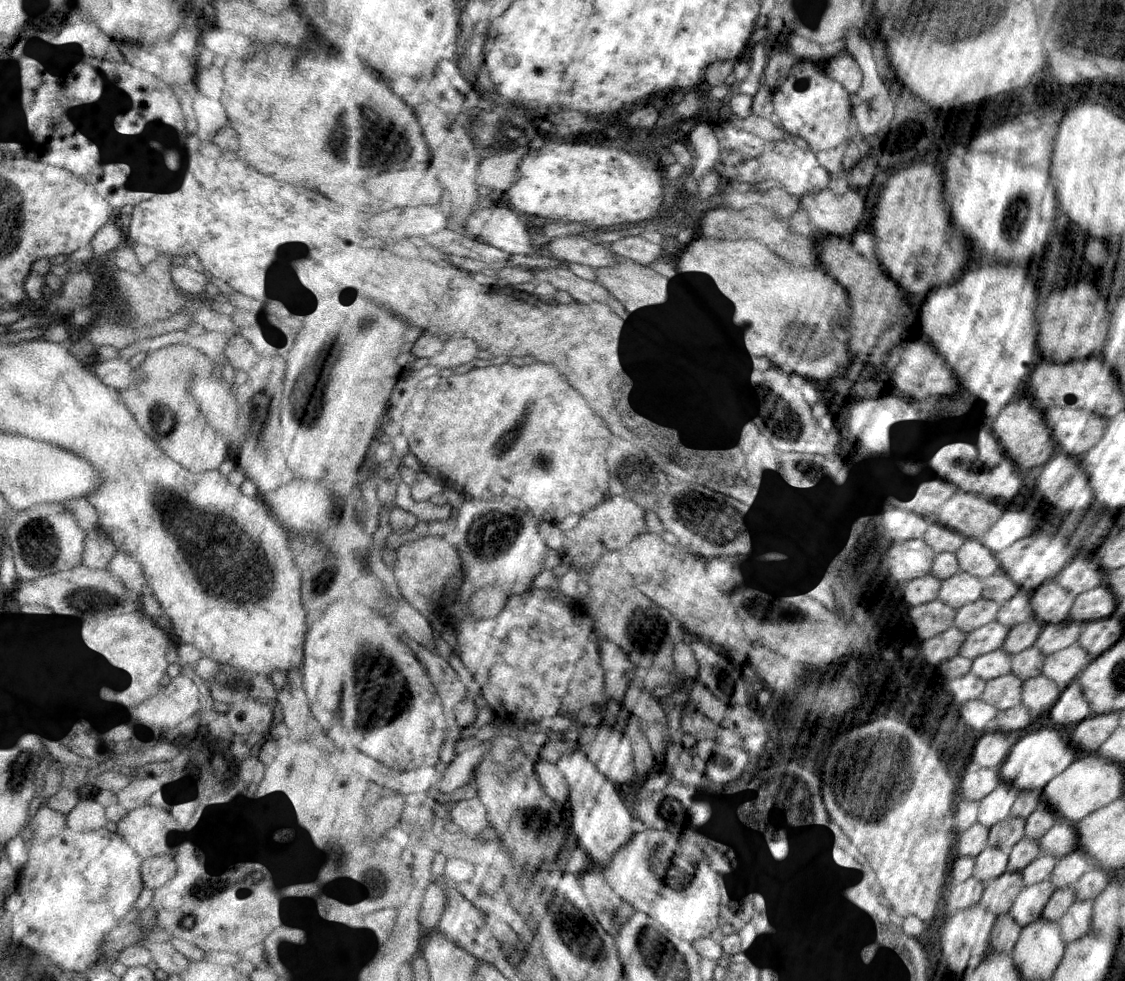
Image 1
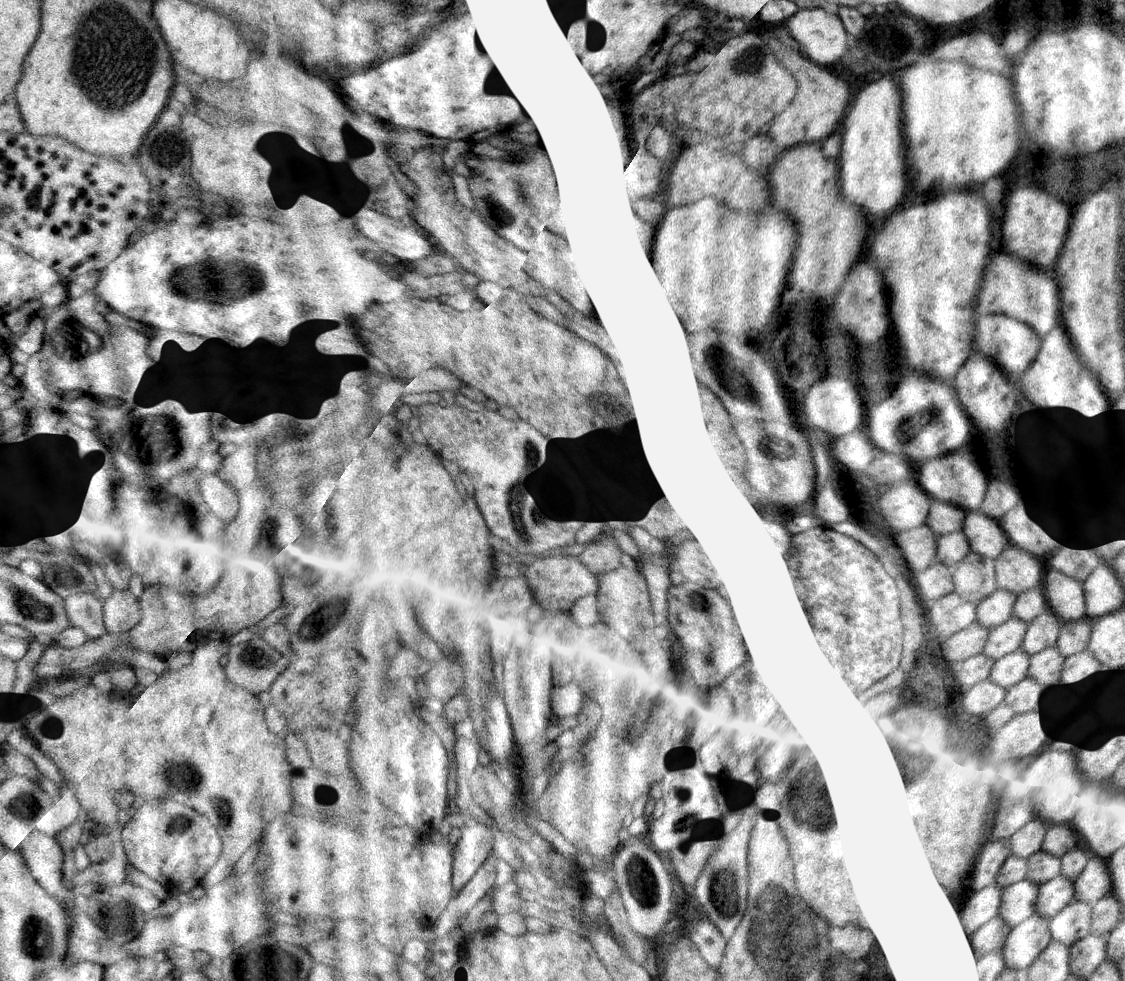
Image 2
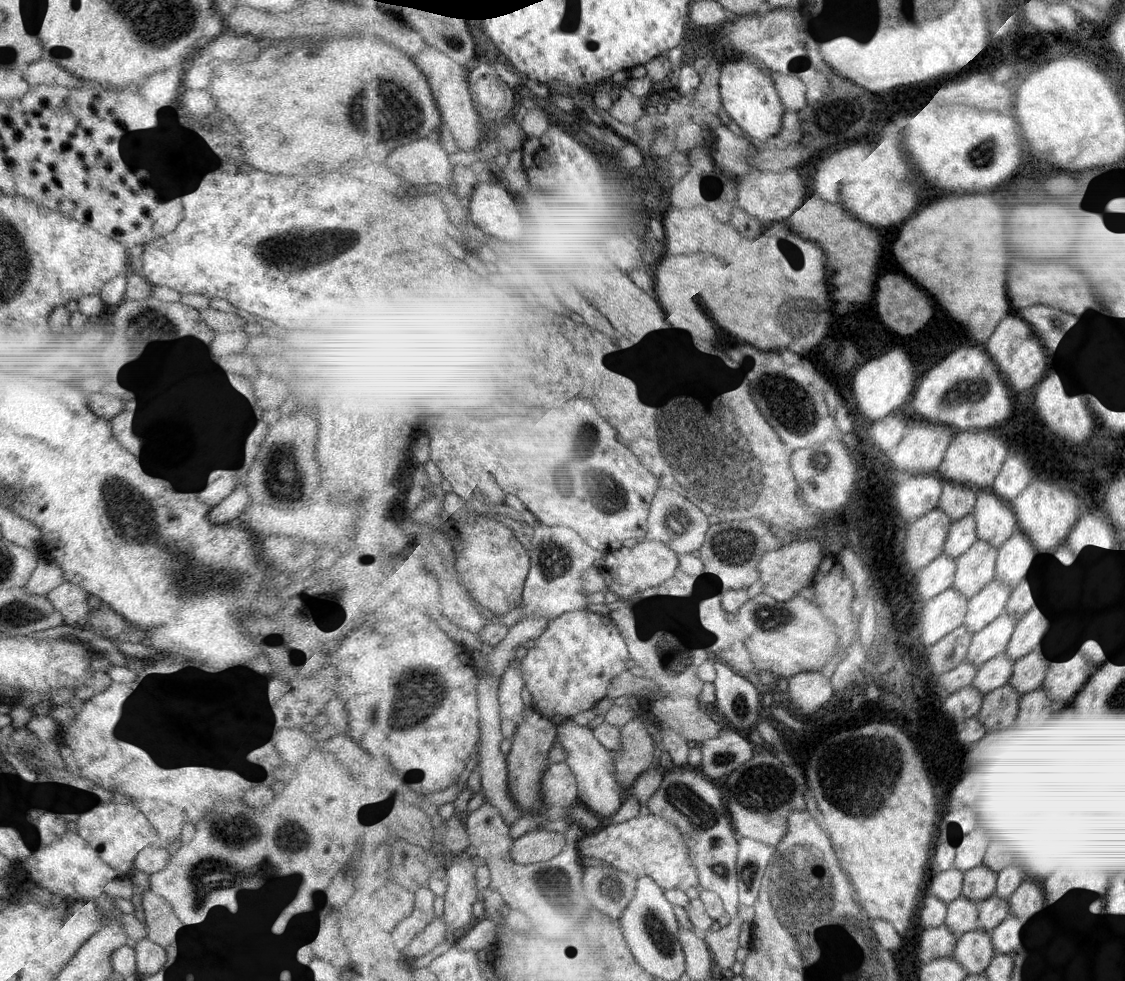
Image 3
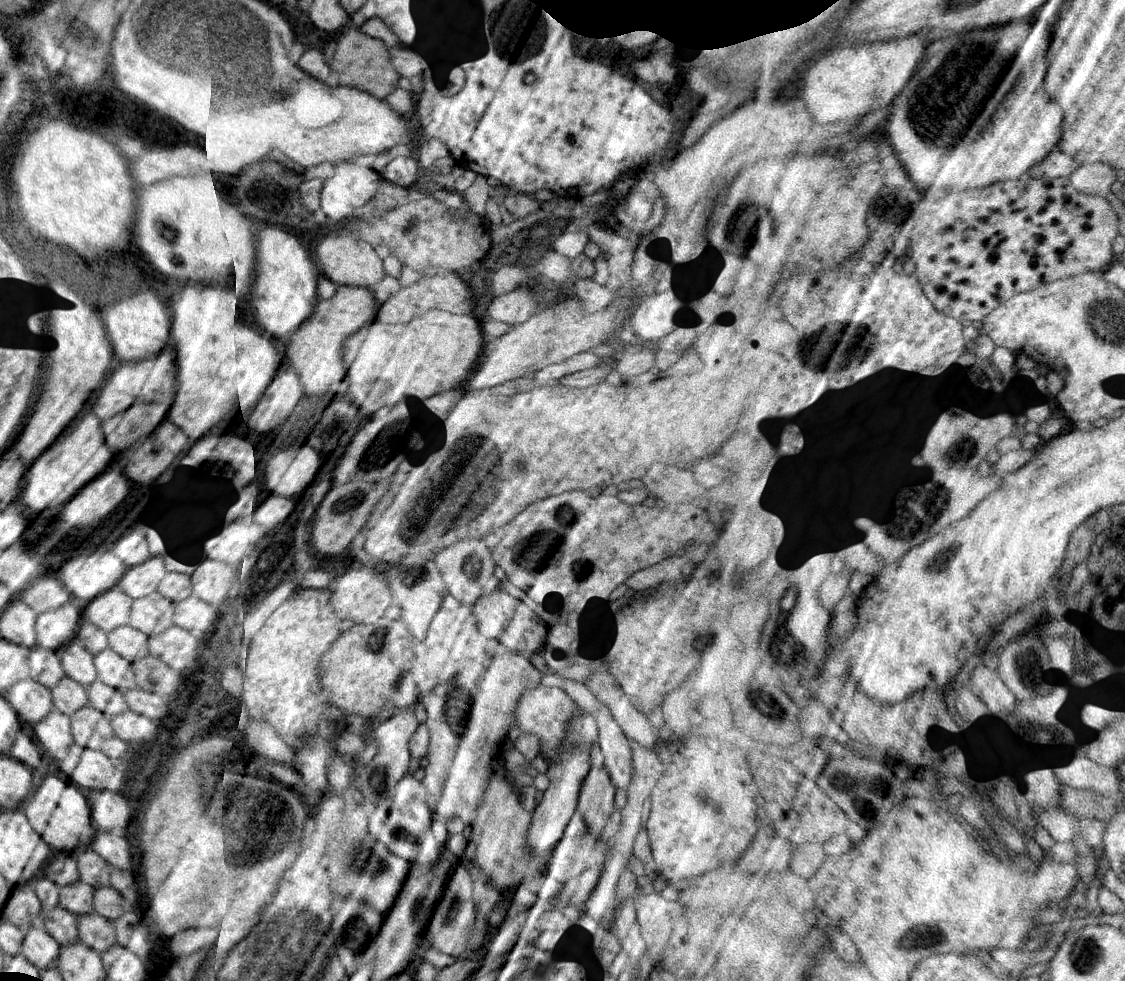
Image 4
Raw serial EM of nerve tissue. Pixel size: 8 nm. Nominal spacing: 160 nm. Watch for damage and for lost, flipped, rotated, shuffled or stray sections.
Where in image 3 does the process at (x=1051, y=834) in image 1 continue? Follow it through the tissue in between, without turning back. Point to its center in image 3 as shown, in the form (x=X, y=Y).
(x=1028, y=901)

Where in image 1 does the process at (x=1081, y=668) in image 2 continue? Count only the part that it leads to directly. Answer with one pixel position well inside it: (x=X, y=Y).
(x=1064, y=667)

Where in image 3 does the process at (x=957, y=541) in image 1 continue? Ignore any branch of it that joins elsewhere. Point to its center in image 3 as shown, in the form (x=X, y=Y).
(x=959, y=502)

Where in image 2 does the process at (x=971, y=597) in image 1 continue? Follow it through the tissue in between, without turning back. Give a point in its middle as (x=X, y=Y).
(x=976, y=578)

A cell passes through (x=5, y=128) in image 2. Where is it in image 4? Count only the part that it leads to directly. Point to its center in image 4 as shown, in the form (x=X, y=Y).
(x=1056, y=165)

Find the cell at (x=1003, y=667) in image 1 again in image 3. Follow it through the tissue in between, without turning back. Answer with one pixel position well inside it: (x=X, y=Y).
(x=997, y=673)

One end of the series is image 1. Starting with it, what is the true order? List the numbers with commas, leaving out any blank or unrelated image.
1, 3, 4, 2

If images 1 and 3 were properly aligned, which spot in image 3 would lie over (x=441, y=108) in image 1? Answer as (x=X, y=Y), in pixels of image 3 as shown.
(x=454, y=57)

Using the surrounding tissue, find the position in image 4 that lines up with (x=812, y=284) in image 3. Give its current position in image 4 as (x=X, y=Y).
(x=345, y=364)

